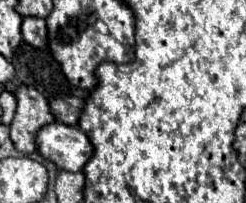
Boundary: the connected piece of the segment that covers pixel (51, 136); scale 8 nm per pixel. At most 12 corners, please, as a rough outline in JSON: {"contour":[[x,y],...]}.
{"contour":[[46,124],[38,152],[60,170],[80,172],[92,144],[78,126]]}

